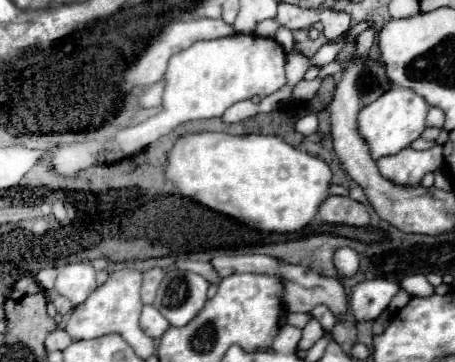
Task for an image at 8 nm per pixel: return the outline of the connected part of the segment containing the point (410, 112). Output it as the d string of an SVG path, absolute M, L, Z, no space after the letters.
M393 86L393 90L385 92L373 104L365 106L357 118L357 130L367 142L371 150L371 158L379 160L383 156L397 154L399 150L405 150L407 146L411 146L411 142L417 140L425 130L427 110L429 110L429 104L419 94L401 86Z

